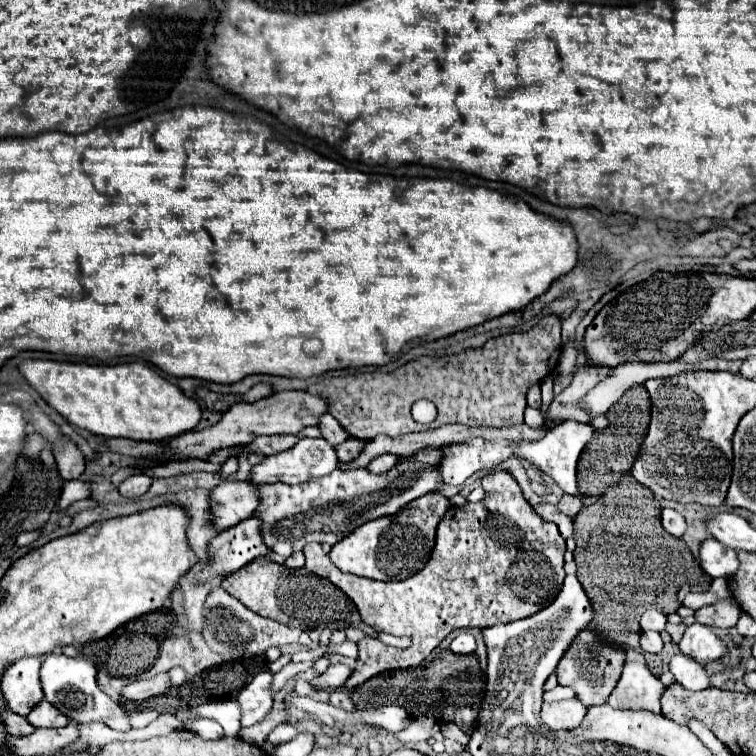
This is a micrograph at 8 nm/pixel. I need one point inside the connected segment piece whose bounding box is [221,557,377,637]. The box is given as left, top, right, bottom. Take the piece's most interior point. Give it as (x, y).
(297, 598)

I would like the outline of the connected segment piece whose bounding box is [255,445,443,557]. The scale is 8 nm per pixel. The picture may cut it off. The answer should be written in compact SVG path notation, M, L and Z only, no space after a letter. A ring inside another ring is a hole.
M427 445L413 453L413 459L401 459L393 469L381 475L359 467L353 471L337 469L321 479L305 481L301 485L263 485L261 505L255 515L263 519L261 535L265 545L283 557L301 551L313 541L335 545L359 525L385 515L395 515L413 499L437 491L443 485L441 479L437 479L437 459L441 459L441 447ZM323 519L325 523L321 523ZM327 523L335 523L335 531L327 531Z

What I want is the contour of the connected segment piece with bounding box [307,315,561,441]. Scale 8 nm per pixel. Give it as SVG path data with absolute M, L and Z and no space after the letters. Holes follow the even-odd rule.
M547 315L531 331L489 339L481 349L469 349L439 359L419 357L391 373L373 371L331 377L311 385L307 391L325 397L329 413L349 435L361 441L371 441L379 433L399 437L413 431L437 429L445 423L461 423L467 427L507 427L523 423L527 389L553 373L559 355L561 321L555 315ZM417 399L429 399L437 405L435 423L419 425L413 421L411 405Z

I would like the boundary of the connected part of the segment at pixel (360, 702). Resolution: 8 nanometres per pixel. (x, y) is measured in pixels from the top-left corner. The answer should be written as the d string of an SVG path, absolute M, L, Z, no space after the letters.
M441 651L431 663L427 665L419 665L419 667L413 667L413 669L397 669L397 671L383 671L371 679L367 679L363 685L357 685L353 691L351 691L351 699L353 703L357 705L357 709L367 709L369 705L371 707L379 707L379 705L399 705L403 707L411 717L421 717L425 713L433 715L437 721L441 723L457 723L463 733L467 737L471 737L471 733L477 729L477 719L479 719L479 709L481 709L481 703L483 703L483 691L485 691L485 671L477 669L473 671L471 669L471 661L469 661L469 655L457 655L453 651Z

